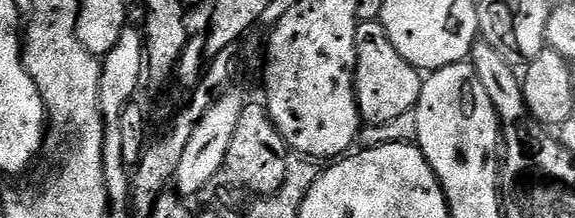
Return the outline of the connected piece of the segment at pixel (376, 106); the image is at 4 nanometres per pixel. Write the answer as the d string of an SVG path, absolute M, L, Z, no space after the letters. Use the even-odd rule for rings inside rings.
M382 20L360 21L357 27L357 67L355 68L355 98L359 115L371 127L393 123L401 115L411 113L421 99L425 77L412 67L393 47Z

